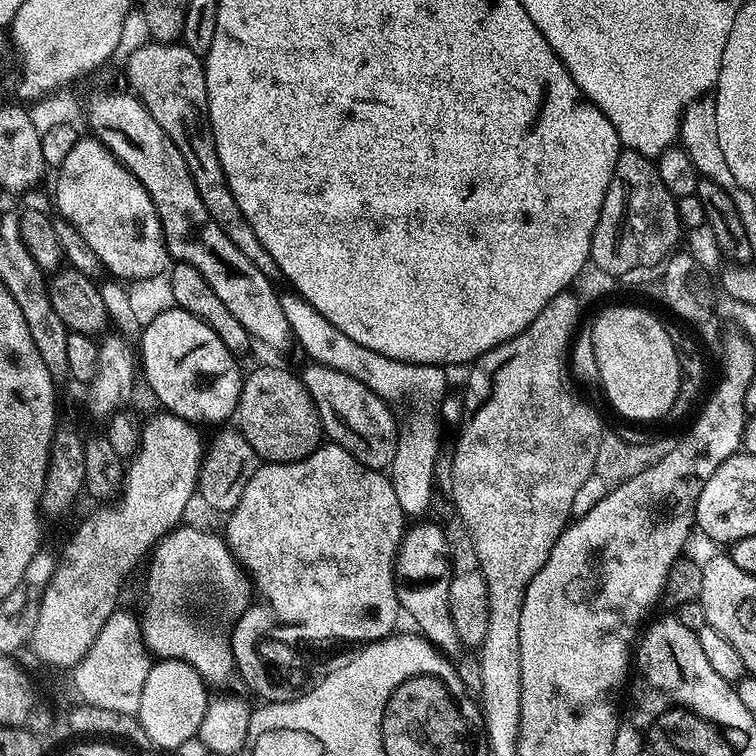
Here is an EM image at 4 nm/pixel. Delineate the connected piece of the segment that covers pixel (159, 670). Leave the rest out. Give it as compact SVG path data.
M168 658L153 663L142 686L142 699L136 713L153 747L174 750L197 737L210 699L205 687L203 676L190 663Z

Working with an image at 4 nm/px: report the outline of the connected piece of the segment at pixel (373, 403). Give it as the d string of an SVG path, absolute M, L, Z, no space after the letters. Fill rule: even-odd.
M309 363L307 367L302 372L302 379L316 404L323 435L331 443L348 451L359 464L377 470L391 469L401 430L397 413L385 400L378 398L374 390L362 386L358 378L350 378L350 374L342 374L342 370L321 364Z

